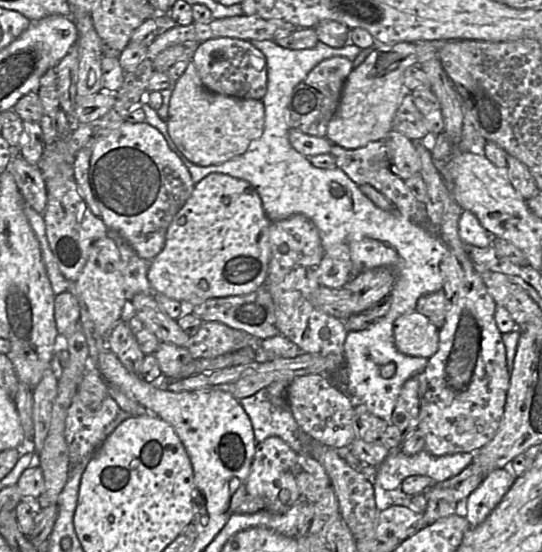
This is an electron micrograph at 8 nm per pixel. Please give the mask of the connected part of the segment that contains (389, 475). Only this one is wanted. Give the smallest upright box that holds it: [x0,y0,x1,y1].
[373,447,474,491]

